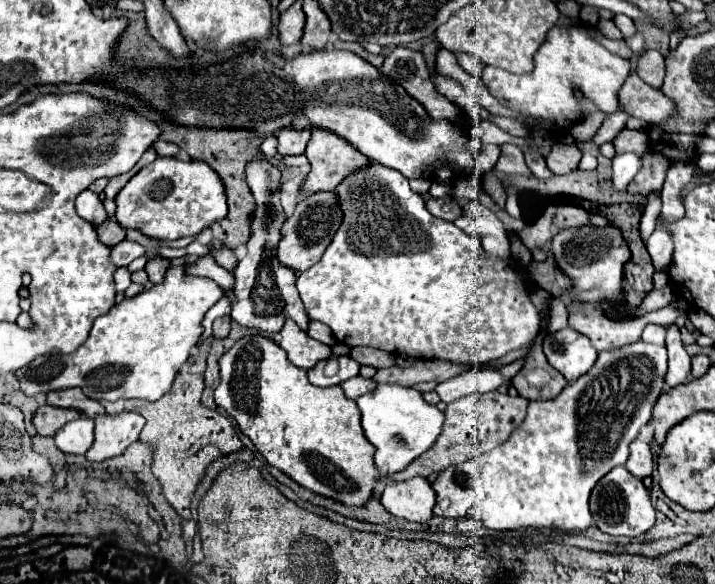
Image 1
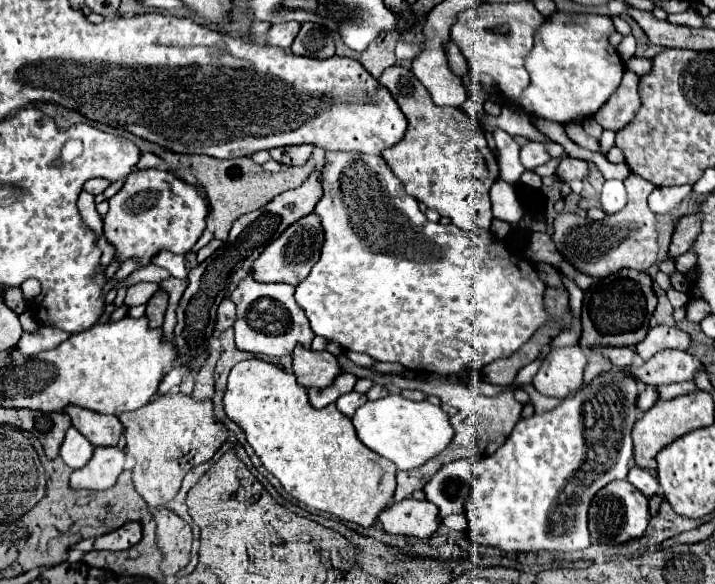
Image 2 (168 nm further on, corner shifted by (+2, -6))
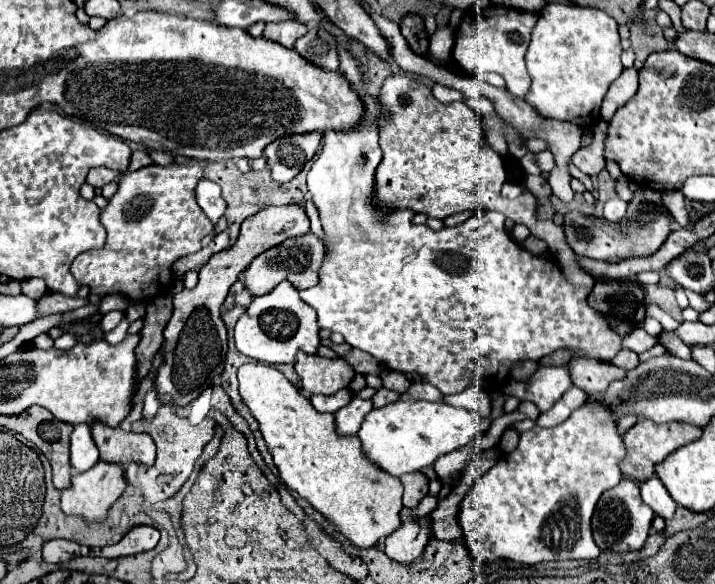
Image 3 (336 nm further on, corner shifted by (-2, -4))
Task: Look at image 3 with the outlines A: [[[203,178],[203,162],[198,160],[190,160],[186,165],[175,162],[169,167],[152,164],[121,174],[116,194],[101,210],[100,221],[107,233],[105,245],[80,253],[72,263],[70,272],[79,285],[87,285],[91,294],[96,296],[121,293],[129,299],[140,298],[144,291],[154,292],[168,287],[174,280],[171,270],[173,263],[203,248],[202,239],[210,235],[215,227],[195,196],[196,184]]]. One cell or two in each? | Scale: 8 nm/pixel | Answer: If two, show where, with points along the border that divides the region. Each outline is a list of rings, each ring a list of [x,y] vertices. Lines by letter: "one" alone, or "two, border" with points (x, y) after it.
A: one

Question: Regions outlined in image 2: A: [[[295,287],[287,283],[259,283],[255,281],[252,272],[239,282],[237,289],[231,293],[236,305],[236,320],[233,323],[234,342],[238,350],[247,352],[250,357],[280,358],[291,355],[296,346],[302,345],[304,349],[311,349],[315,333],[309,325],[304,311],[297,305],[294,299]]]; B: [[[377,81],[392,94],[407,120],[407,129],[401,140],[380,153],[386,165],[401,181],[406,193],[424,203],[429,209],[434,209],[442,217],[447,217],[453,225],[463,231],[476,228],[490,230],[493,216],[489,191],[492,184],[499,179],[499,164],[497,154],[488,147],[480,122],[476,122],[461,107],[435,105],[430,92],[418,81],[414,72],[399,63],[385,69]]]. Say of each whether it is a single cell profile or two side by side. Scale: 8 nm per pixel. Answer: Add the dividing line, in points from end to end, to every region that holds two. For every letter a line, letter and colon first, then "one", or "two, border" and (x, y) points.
A: one
B: one

